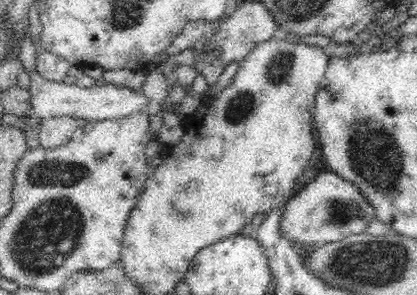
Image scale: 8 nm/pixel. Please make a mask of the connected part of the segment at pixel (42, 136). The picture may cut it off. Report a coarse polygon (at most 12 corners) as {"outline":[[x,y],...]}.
{"outline":[[68,116],[44,120],[35,145],[66,144],[79,127]]}

